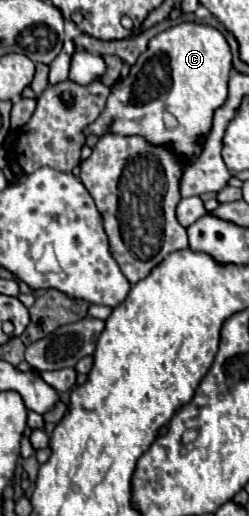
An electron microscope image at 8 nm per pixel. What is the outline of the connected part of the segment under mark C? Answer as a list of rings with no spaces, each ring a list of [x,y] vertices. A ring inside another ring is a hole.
[[[182,21],[168,31],[150,39],[146,53],[138,57],[126,79],[112,87],[106,109],[86,127],[84,134],[104,135],[106,131],[122,135],[144,135],[150,143],[172,143],[174,151],[188,155],[194,163],[202,151],[196,145],[200,135],[208,135],[214,109],[222,107],[228,97],[228,75],[232,69],[232,51],[224,35],[192,21]],[[164,113],[172,113],[178,121],[174,129],[164,125]]]

